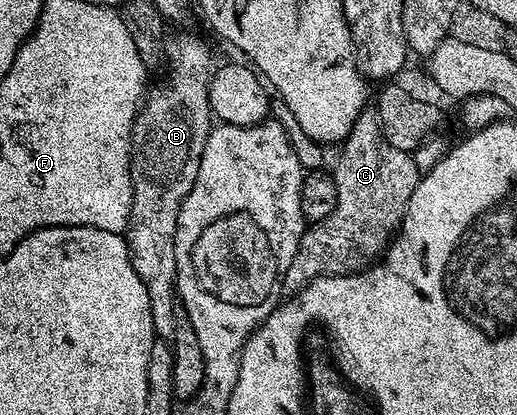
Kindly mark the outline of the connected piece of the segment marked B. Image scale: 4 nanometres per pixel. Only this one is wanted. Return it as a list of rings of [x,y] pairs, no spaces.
[[[179,34],[176,38],[168,37],[165,42],[165,54],[171,58],[171,75],[167,82],[152,85],[145,94],[145,104],[140,105],[139,113],[131,129],[131,215],[127,221],[125,237],[127,250],[131,253],[131,263],[149,292],[149,308],[153,312],[155,333],[160,339],[171,338],[173,323],[173,304],[177,301],[175,288],[175,233],[177,216],[183,198],[193,188],[197,180],[197,168],[201,164],[201,152],[205,140],[213,129],[211,101],[207,95],[207,83],[211,66],[211,54],[207,46],[195,34]]]

